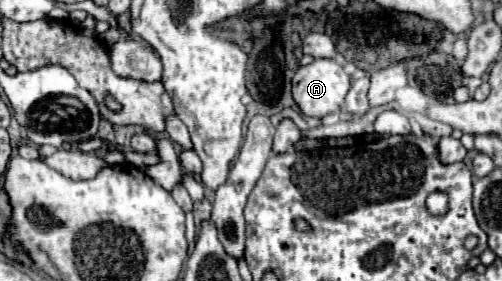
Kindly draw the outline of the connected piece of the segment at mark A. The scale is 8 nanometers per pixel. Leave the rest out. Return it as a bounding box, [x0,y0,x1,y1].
[292,58,350,118]

